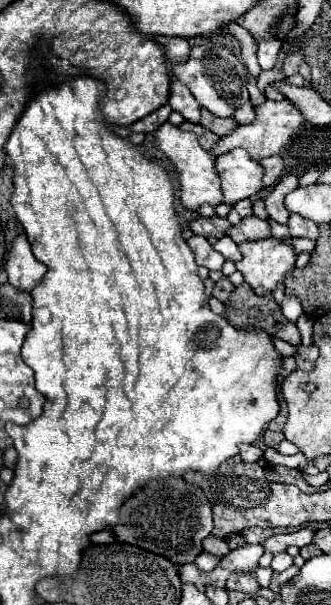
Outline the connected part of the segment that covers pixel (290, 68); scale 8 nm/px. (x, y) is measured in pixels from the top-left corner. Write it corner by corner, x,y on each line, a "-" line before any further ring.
292,53
292,55
288,55
288,57
284,59
282,73
284,73
284,77
292,77
292,75
300,73
300,75
306,79
306,83
312,81
312,79
310,79
310,67
306,65
306,61
304,61
304,57
302,57
300,53

